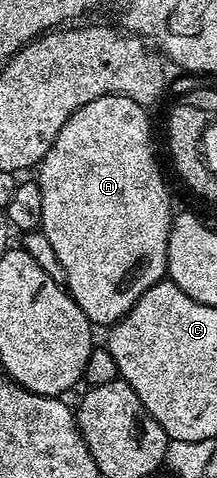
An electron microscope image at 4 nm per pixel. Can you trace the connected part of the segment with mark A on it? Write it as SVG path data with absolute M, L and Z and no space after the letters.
M104 95L72 115L59 129L59 137L39 164L39 182L43 193L43 217L39 230L51 241L59 256L59 265L67 272L64 286L69 296L83 309L90 324L102 329L118 323L151 289L162 282L167 272L167 241L175 214L169 200L169 187L161 176L157 155L153 152L150 112L126 95Z

